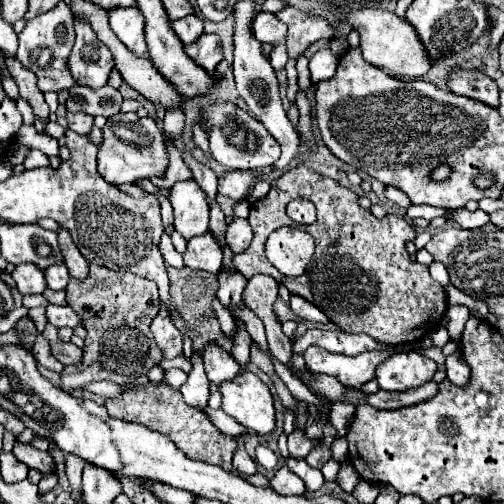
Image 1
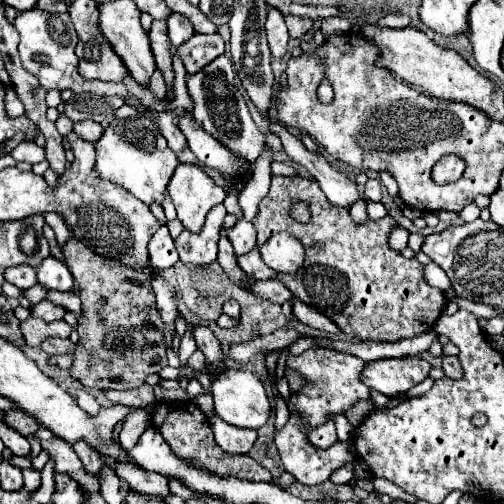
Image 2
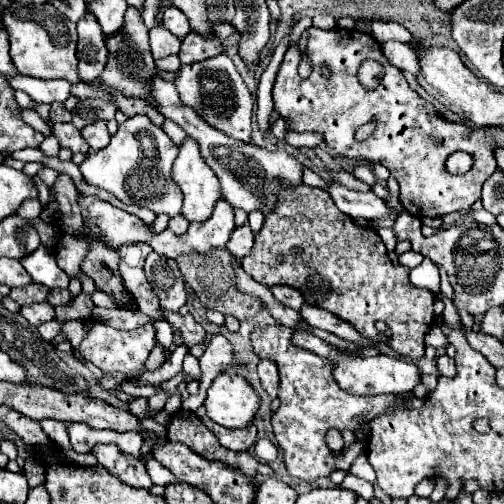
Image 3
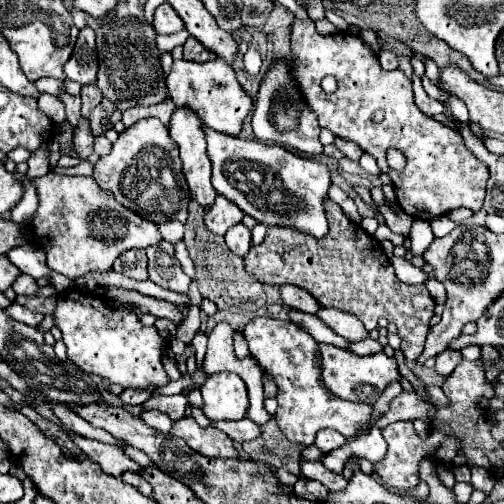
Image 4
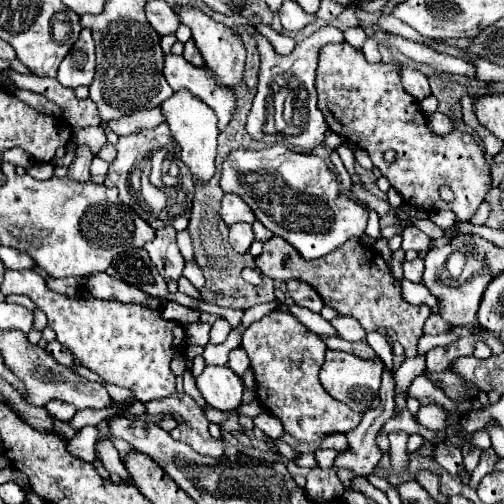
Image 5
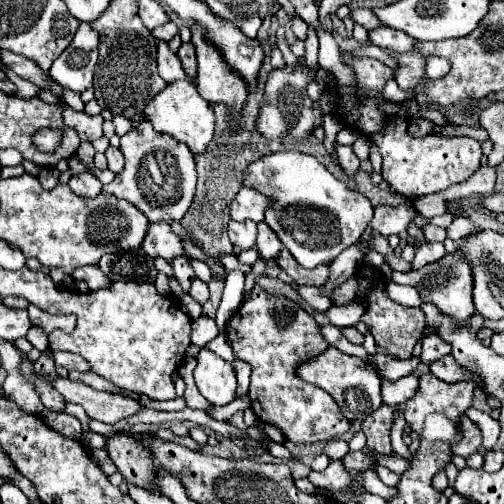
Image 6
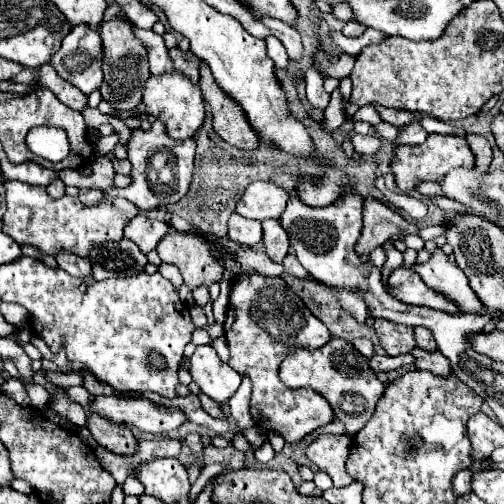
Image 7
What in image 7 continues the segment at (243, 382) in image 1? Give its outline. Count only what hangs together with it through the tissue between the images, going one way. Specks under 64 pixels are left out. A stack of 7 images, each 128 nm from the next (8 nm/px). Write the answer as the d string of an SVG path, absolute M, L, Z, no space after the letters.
M198 346L190 358L190 374L198 388L214 402L226 402L240 386L242 376L222 362L212 346Z

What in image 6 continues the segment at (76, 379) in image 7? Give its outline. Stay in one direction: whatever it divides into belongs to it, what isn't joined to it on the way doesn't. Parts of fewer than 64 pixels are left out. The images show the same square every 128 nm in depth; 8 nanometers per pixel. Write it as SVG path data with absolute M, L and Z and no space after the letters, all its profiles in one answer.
M70 370L70 378L72 378L72 380L80 378L80 380L84 382L84 384L88 384L88 386L92 386L92 388L96 388L96 390L111 392L114 394L121 394L126 397L131 397L136 401L140 402L140 398L137 393L133 393L131 391L121 389L118 386L114 386L112 382L104 380L102 376L94 374L92 370L88 370L88 372L78 372L78 370Z

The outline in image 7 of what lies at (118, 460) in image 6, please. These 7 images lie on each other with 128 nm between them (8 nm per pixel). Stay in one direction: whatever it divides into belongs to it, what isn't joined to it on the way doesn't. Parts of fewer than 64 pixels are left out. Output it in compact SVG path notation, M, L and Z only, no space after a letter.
M88 416L88 430L98 440L100 446L114 454L126 456L138 450L138 440L134 438L128 426L108 424L108 420L100 420L100 416Z

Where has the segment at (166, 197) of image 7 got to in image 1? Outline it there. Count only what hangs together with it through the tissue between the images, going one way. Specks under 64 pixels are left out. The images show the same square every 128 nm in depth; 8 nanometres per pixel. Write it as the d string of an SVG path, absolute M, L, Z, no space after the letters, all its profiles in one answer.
M134 112L110 116L104 130L104 144L98 150L98 172L112 184L132 184L138 178L162 176L168 168L168 154L162 130L152 118L138 118Z

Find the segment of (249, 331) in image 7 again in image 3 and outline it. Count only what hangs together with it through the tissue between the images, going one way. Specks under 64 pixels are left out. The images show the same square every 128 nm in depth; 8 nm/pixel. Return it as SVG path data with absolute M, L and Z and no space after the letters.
M262 326L262 328L254 330L252 344L254 344L254 352L260 358L274 360L278 364L278 370L280 370L278 398L282 400L282 404L280 404L278 412L274 412L274 416L272 416L272 428L274 428L276 442L278 442L280 450L284 452L286 470L294 478L312 482L312 480L330 476L330 472L334 472L334 470L348 470L350 464L354 462L354 458L360 454L360 450L344 450L340 454L328 450L324 436L326 436L326 432L330 428L336 428L336 430L356 430L362 422L370 422L374 416L380 416L384 412L392 412L392 410L404 408L404 404L396 404L396 402L402 402L402 396L354 396L354 394L344 392L338 386L338 382L334 380L334 376L332 376L332 362L328 362L326 358L322 358L322 356L318 356L314 352L296 348L290 342L292 332L294 330L286 328L286 326Z

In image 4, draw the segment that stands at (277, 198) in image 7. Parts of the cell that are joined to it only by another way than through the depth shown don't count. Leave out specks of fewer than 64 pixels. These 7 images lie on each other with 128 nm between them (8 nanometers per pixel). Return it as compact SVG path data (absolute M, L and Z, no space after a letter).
M216 196L214 206L204 214L204 224L212 234L224 236L228 228L242 222L242 216L244 212L240 212L236 204L232 204L230 200L224 200L224 196Z

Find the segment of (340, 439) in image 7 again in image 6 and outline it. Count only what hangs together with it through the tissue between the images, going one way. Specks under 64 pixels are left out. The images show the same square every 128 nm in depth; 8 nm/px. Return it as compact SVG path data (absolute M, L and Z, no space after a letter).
M330 440L330 442L326 442L326 446L324 446L324 454L328 454L330 460L340 460L340 458L344 458L348 452L350 452L348 442L342 442L342 440Z

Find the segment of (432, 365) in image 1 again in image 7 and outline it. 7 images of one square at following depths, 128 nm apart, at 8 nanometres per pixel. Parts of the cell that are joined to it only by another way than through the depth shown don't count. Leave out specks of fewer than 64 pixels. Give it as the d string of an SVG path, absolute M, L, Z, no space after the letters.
M332 338L326 346L318 350L296 350L288 354L280 366L280 378L290 388L302 388L310 386L318 394L322 394L336 418L346 424L348 436L356 434L360 428L364 428L366 420L372 416L376 402L380 400L384 392L384 384L374 376L374 370L368 366L368 358L364 358L360 352L354 350L354 346L342 338Z

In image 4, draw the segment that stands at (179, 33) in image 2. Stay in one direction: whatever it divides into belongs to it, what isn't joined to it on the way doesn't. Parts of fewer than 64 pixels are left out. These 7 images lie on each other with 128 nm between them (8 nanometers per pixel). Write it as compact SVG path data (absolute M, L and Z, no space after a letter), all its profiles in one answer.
M164 2L156 8L156 12L154 12L154 30L158 34L174 34L174 32L180 32L182 28L184 28L184 22L176 14L176 10L170 8L168 2Z

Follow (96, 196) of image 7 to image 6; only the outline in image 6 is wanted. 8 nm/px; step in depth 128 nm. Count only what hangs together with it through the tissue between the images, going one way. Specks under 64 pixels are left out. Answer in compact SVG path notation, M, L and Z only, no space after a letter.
M82 172L78 176L72 176L68 184L80 196L96 196L102 190L100 180L94 174L90 174L90 172Z

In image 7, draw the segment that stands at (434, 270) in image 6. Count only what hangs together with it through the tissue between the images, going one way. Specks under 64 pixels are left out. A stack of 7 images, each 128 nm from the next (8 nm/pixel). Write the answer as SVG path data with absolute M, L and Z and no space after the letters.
M402 266L402 268L394 270L388 278L388 286L390 286L392 296L396 296L398 300L402 300L406 304L428 306L428 308L444 310L448 314L460 314L460 308L454 300L444 296L442 292L428 288L424 284L424 280L420 280L420 276L416 276L416 272L412 272L410 268Z

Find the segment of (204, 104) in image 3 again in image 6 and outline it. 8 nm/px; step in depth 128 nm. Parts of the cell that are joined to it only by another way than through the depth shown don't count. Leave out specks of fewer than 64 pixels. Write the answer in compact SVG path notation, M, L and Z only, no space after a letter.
M158 42L158 72L168 84L174 80L188 80L188 82L196 84L196 80L184 72L180 58L174 52L170 52L166 42Z

